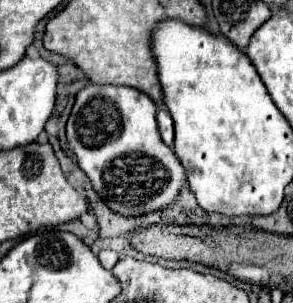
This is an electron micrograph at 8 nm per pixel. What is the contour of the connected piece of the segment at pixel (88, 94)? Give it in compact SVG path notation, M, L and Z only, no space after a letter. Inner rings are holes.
M86 85L66 123L66 139L100 199L122 217L140 217L172 205L184 187L186 169L164 145L156 127L158 107L134 87Z

